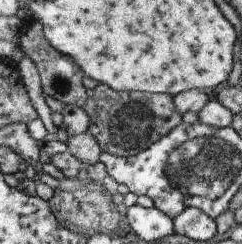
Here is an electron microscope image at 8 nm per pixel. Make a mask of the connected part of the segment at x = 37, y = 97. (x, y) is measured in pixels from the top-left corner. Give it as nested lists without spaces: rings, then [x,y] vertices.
[[[23,55],[17,63],[18,74],[22,79],[22,85],[26,89],[26,95],[30,100],[30,105],[36,111],[37,117],[41,120],[45,130],[48,133],[56,133],[56,118],[50,111],[49,106],[45,102],[43,91],[41,90],[41,82],[39,74],[34,63],[27,56]]]

